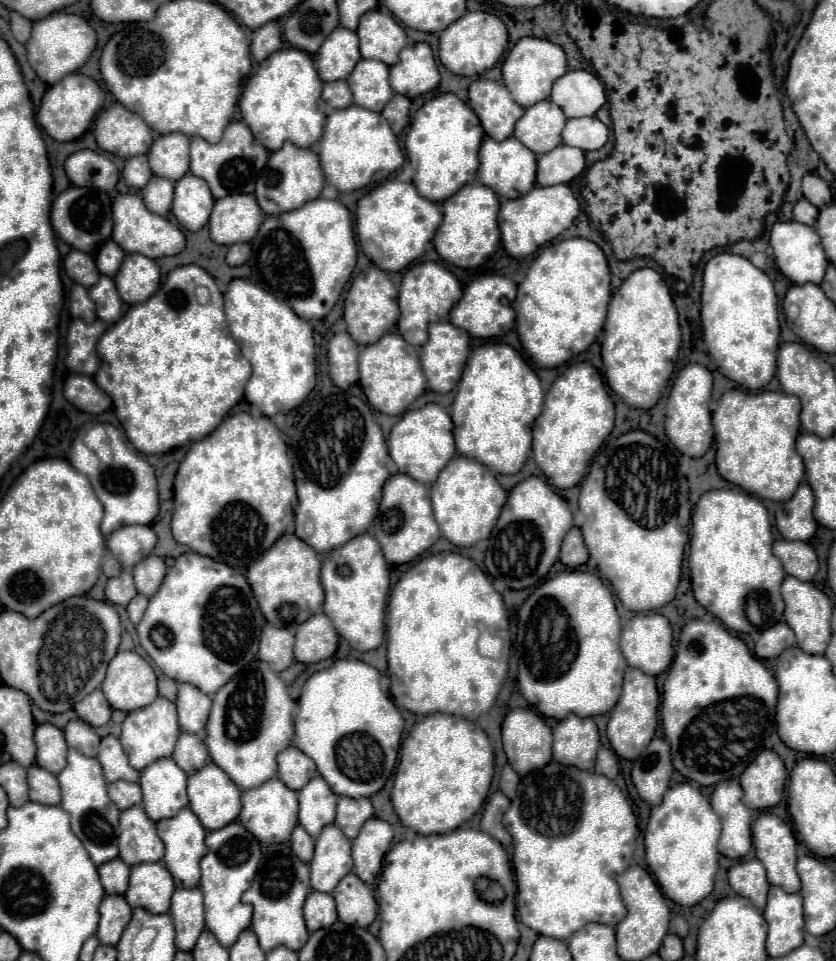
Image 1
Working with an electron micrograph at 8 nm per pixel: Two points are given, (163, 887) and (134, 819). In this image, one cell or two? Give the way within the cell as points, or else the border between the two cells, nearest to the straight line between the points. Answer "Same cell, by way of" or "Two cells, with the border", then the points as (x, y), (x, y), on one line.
Two cells, with the border (131, 866), (138, 865), (139, 863), (144, 862), (162, 861)

